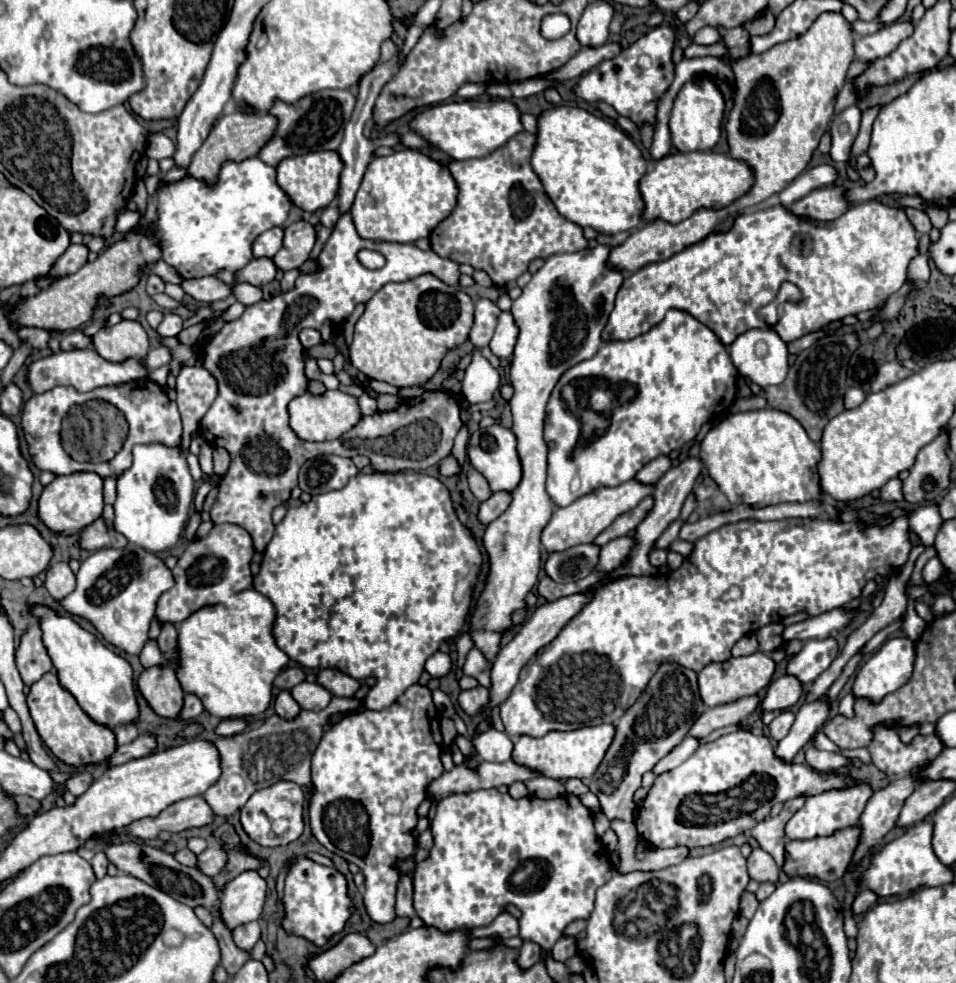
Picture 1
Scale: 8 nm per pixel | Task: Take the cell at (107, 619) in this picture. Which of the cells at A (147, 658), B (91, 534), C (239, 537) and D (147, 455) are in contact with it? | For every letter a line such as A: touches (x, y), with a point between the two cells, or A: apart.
A: touches (143, 646)
B: touches (110, 547)
C: touches (164, 592)
D: touches (142, 547)

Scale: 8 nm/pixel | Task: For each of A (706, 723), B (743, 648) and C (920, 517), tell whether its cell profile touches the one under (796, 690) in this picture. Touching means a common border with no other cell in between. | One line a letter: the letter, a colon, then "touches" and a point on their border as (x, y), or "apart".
A: touches (760, 701)
B: apart
C: apart

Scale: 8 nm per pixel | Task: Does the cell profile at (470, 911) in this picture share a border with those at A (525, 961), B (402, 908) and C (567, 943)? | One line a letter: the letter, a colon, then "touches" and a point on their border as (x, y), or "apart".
A: touches (536, 943)
B: touches (412, 897)
C: touches (555, 942)

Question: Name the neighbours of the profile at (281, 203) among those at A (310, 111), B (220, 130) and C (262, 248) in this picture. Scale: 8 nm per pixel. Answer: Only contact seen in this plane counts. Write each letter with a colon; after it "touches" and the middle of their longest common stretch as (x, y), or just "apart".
A: touches (265, 162)
B: touches (219, 171)
C: touches (259, 234)

